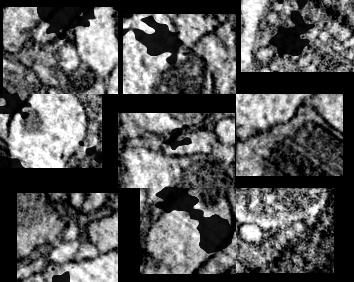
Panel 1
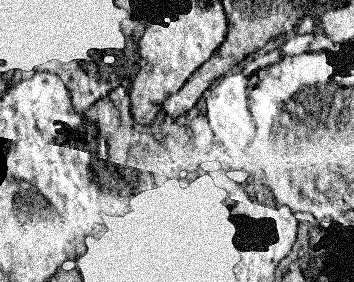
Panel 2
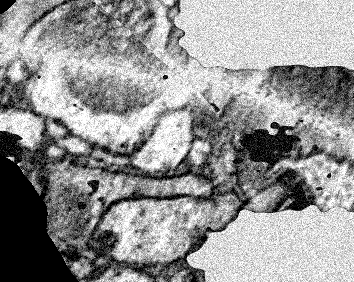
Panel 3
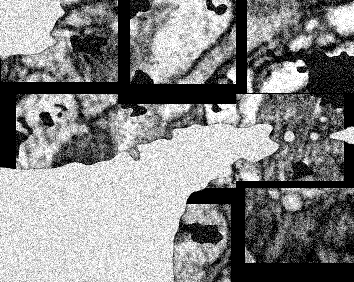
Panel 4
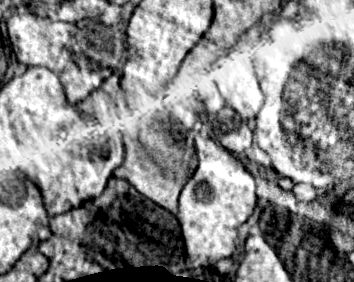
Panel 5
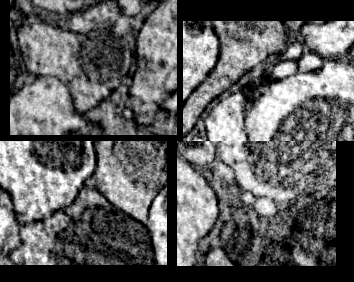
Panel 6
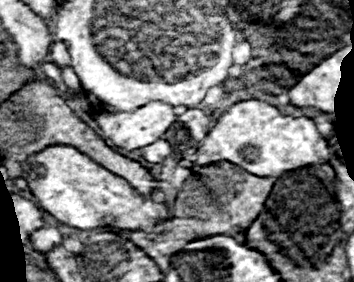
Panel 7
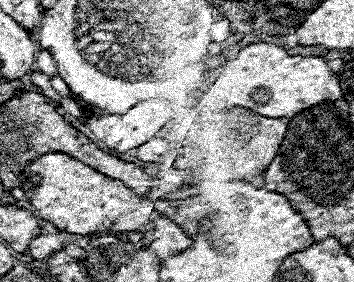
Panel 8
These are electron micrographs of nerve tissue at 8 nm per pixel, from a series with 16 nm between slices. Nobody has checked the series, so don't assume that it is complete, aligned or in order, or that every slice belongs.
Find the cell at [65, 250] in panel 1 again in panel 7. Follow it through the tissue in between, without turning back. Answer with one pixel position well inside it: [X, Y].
[70, 76]

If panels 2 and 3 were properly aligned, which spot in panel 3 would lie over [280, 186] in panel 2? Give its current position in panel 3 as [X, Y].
[159, 35]

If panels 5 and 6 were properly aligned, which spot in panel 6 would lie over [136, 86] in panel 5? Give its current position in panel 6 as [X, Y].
[144, 96]

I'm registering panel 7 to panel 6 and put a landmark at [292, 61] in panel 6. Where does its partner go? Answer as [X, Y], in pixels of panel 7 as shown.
[60, 70]

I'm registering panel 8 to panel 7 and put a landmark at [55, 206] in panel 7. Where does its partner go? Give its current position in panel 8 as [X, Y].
[53, 214]

